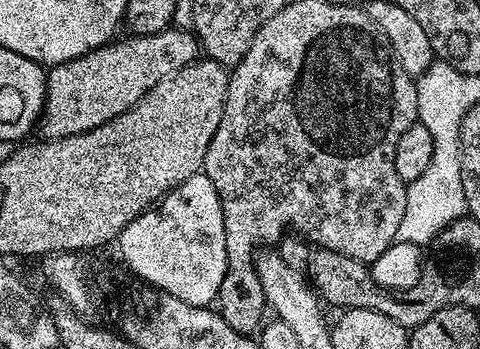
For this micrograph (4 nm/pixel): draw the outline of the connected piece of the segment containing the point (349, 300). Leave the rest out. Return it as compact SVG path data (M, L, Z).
M331 249L314 250L309 256L307 275L318 296L326 304L334 303L337 309L350 307L371 309L391 317L400 327L409 329L414 326L415 309L411 305L411 301L407 301L400 294L387 293L384 287L379 286L373 280L370 268L366 264L360 263L355 257L343 257L343 253L335 253Z

